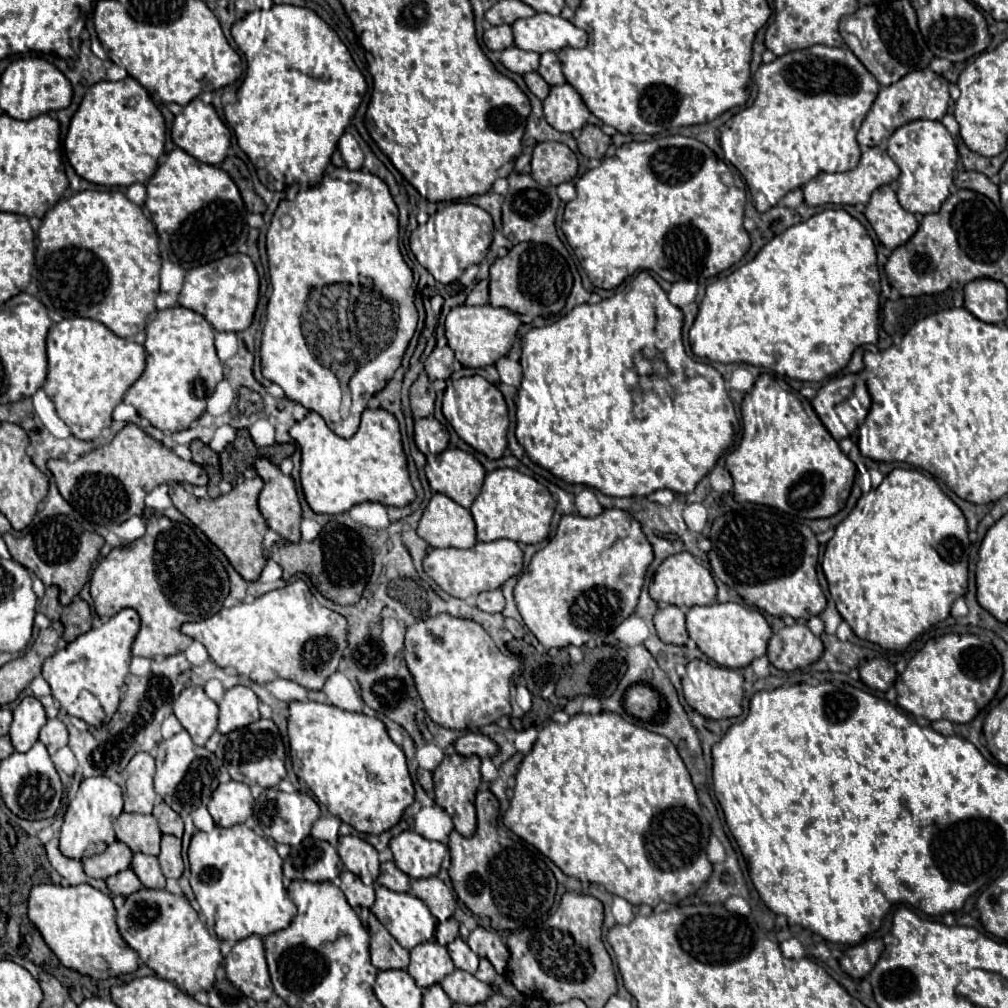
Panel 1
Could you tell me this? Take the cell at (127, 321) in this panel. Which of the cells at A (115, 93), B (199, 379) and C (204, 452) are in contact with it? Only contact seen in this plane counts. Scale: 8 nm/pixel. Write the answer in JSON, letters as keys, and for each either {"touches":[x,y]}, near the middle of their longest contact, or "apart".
{"A":{"touches":[117,187]},"B":{"touches":[149,319]},"C":"apart"}

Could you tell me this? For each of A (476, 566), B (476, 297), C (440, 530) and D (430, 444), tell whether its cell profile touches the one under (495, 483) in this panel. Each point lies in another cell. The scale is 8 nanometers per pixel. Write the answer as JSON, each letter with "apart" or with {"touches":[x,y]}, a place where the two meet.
{"A":{"touches":[500,539]},"B":"apart","C":{"touches":[473,523]},"D":"apart"}

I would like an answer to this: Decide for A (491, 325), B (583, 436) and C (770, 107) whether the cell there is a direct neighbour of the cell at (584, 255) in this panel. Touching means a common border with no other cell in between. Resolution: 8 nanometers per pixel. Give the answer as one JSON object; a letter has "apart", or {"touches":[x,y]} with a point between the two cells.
{"A":"apart","B":{"touches":[643,270]},"C":{"touches":[743,179]}}

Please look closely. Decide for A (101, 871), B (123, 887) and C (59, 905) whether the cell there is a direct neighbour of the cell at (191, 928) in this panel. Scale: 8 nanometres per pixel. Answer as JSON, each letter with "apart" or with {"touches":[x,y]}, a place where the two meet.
{"A":"apart","B":{"touches":[133,892]},"C":{"touches":[124,939]}}

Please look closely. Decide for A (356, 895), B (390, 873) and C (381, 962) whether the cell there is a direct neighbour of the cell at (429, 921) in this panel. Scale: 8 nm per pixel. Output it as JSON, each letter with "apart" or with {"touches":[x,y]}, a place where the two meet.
{"A":{"touches":[374,897]},"B":{"touches":[391,889]},"C":{"touches":[389,932]}}

